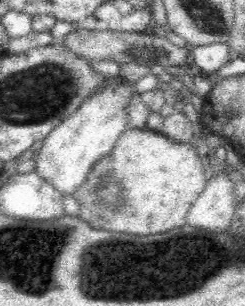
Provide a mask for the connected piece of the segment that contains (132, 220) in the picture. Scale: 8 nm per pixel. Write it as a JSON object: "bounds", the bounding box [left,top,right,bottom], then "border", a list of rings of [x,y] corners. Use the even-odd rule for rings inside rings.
{"bounds":[74,128,206,235],"border":[[[127,128],[109,155],[94,163],[86,180],[75,190],[74,198],[80,207],[80,218],[95,229],[133,234],[155,235],[187,224],[185,217],[192,203],[205,187],[206,179],[197,149],[191,143],[172,141],[162,132]]]}

